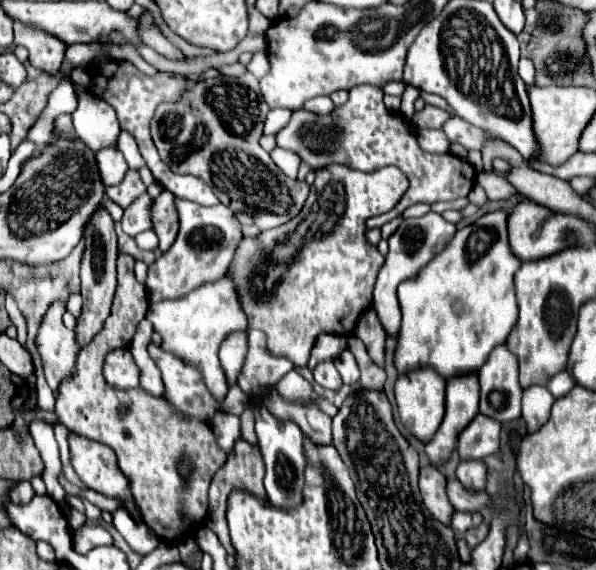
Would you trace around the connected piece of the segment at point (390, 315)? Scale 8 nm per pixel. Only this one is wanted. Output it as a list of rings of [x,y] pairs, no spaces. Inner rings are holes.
[[[428,212],[426,216],[420,218],[404,218],[404,222],[398,226],[398,230],[388,238],[390,250],[386,254],[386,262],[378,274],[376,286],[374,286],[374,308],[378,312],[378,318],[388,334],[398,334],[400,328],[400,306],[398,306],[398,296],[396,288],[402,280],[416,276],[416,272],[426,266],[438,252],[446,248],[446,244],[454,238],[456,226],[452,222],[446,222],[440,214]]]

